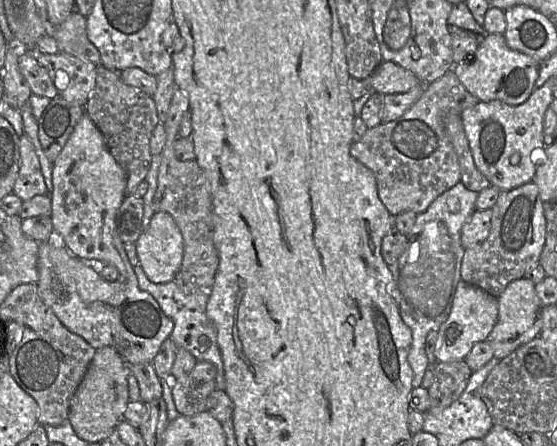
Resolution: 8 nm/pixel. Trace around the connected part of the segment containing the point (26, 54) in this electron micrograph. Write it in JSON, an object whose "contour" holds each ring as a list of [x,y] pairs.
{"contour":[[[23,49],[18,57],[19,69],[26,79],[31,92],[54,99],[60,95],[49,71],[42,66],[35,56],[34,49]]]}

